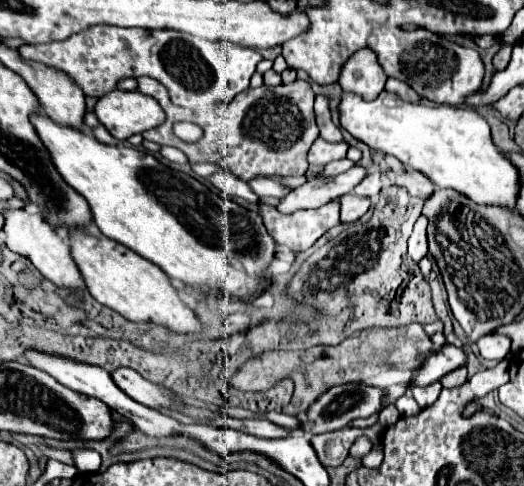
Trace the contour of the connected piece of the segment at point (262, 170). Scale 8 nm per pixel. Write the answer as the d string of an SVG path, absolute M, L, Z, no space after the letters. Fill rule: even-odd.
M138 77L138 91L154 97L166 113L166 121L156 129L150 129L144 139L154 141L158 145L172 145L184 151L190 163L232 163L232 175L242 177L242 171L250 171L250 177L242 177L244 181L256 177L280 177L280 175L304 175L308 171L308 151L310 145L318 137L316 121L314 121L314 93L310 83L294 81L290 85L278 87L258 87L246 89L228 105L224 103L206 103L196 105L195 109L184 109L170 103L166 87L150 77ZM176 121L190 121L202 127L204 135L198 143L184 143L172 133L172 125Z

